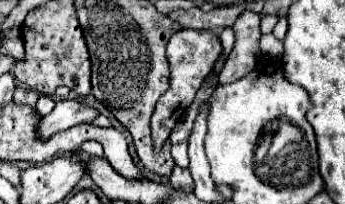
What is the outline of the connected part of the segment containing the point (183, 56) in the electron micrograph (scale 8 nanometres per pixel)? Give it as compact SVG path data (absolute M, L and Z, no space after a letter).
M180 30L170 38L168 48L166 48L166 56L170 62L170 88L158 100L154 116L152 116L154 148L162 148L162 144L168 140L172 128L176 126L176 120L180 120L182 114L186 112L186 104L192 104L196 90L200 88L204 78L212 72L220 52L222 52L220 38L212 34L210 30Z

